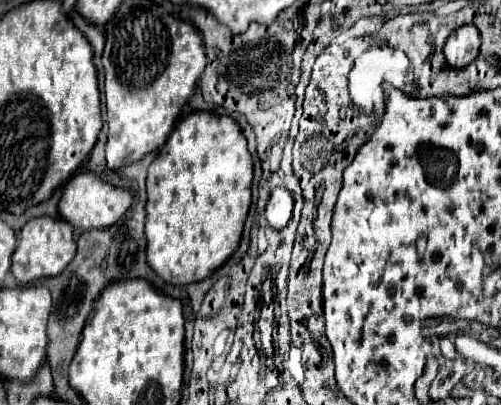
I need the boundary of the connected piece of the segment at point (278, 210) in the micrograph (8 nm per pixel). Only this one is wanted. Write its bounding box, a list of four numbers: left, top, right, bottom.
[266,188,292,230]

